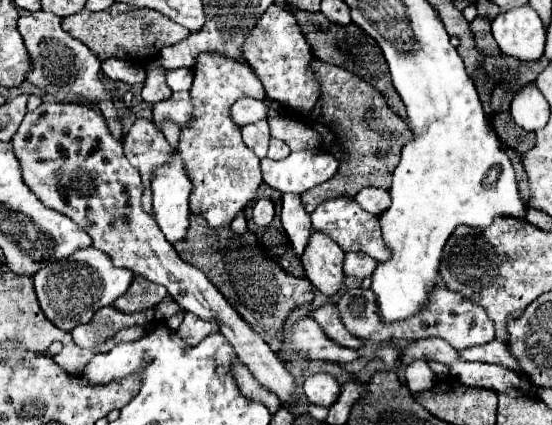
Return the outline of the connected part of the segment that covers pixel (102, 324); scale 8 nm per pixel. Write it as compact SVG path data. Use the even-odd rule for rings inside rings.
M102 307L86 325L78 325L72 329L72 339L82 349L92 349L104 345L112 339L120 329L126 327L144 327L154 321L154 309L138 311L138 313L122 313L114 307Z

